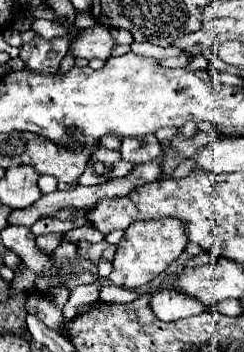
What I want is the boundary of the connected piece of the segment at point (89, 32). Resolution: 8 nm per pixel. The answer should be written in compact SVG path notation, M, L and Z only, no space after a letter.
M95 24L91 28L85 28L81 30L69 44L69 50L73 52L73 56L79 56L79 58L103 58L107 60L111 50L113 50L115 42L109 34L109 28L101 26L101 24Z

